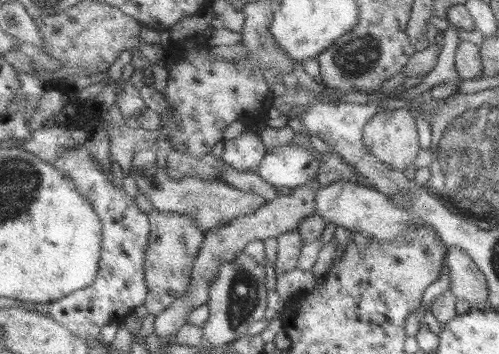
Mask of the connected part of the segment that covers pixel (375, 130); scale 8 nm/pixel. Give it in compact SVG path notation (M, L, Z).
M408 109L381 111L381 113L373 114L373 117L370 117L364 125L362 136L365 147L392 170L404 172L410 163L414 163L421 150L416 122Z

